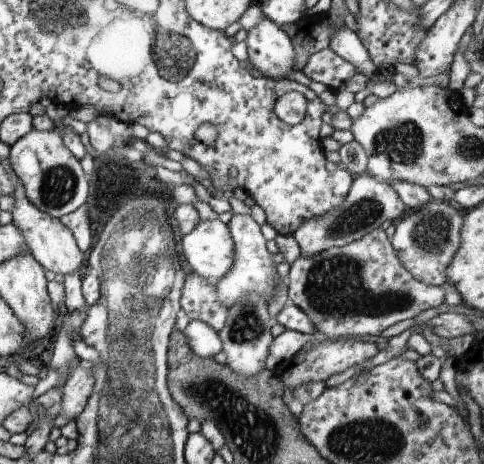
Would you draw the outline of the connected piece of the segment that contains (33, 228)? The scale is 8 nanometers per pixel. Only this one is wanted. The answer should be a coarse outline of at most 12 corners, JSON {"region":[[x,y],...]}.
{"region":[[16,198],[12,220],[46,270],[68,274],[86,254],[61,219]]}

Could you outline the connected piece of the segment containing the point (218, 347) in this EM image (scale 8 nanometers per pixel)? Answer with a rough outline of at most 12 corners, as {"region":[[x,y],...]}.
{"region":[[202,321],[186,326],[187,341],[199,357],[223,350],[219,332]]}

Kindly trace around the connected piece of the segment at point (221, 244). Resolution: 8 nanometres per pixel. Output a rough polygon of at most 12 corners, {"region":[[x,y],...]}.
{"region":[[200,221],[185,234],[184,258],[199,277],[218,282],[232,268],[228,225]]}

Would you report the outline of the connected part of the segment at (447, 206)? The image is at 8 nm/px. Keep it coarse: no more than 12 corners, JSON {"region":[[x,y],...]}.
{"region":[[431,200],[395,222],[392,246],[418,282],[447,283],[464,211]]}

